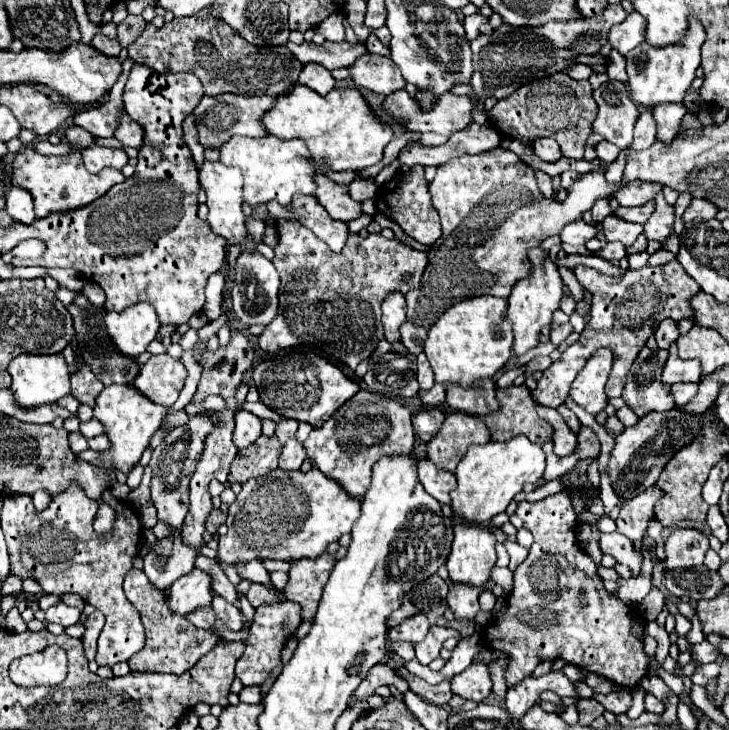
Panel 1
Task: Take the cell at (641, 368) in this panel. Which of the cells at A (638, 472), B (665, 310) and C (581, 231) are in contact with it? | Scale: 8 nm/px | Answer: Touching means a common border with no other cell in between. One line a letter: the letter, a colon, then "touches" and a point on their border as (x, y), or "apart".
A: touches (657, 411)
B: touches (630, 369)
C: apart

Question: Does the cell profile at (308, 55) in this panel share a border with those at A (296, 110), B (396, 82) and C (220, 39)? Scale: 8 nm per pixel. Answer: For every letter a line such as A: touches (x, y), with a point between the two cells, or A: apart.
A: apart
B: touches (357, 58)
C: touches (293, 55)

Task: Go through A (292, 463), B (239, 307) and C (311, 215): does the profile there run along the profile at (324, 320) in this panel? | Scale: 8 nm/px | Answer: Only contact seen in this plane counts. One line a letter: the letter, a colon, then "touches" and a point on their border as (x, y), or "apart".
A: apart
B: touches (277, 292)
C: touches (316, 235)

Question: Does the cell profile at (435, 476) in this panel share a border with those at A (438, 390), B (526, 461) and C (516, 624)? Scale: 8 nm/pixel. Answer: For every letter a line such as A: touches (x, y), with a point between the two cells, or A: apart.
A: apart
B: touches (455, 488)
C: apart

